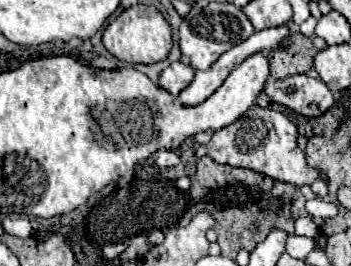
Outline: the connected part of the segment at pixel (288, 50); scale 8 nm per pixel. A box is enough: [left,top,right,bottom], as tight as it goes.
[268,31,318,79]

